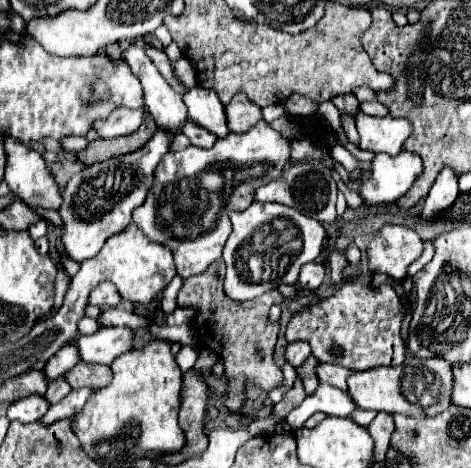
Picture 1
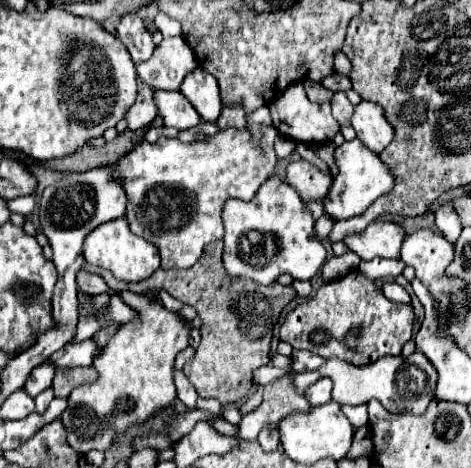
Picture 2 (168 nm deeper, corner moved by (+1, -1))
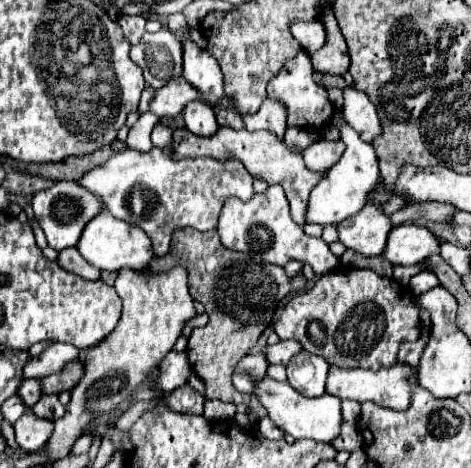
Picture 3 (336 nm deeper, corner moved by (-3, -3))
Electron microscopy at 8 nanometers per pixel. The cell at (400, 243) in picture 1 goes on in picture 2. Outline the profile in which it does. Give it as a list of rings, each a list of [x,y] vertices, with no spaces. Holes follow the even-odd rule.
[[[376,219],[364,231],[344,237],[344,245],[352,249],[364,261],[374,259],[374,257],[398,259],[404,235],[406,233],[400,225],[392,221]]]

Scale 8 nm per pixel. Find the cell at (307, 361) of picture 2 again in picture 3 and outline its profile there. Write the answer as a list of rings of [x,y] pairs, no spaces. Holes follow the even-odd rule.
[[[280,341],[278,345],[268,345],[268,347],[264,349],[268,361],[270,361],[270,363],[278,363],[278,365],[282,365],[282,363],[288,365],[288,361],[290,361],[292,357],[296,357],[298,351],[302,351],[302,347],[300,347],[300,343],[296,343],[296,341]]]

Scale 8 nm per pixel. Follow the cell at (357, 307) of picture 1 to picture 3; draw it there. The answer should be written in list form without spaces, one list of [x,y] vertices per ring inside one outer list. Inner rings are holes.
[[[338,267],[320,277],[320,281],[306,293],[292,297],[276,323],[276,333],[280,339],[298,341],[304,351],[320,355],[330,365],[338,367],[362,367],[362,369],[380,369],[396,363],[396,355],[402,343],[416,341],[420,337],[420,319],[418,309],[412,301],[412,291],[398,285],[388,277],[380,277],[370,269],[356,267]]]

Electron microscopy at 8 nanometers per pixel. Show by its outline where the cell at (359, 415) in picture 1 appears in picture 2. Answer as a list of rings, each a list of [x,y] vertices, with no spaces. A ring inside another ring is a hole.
[[[342,405],[342,411],[344,415],[348,417],[348,421],[354,425],[354,427],[360,427],[360,425],[368,425],[368,411],[366,411],[366,405]]]

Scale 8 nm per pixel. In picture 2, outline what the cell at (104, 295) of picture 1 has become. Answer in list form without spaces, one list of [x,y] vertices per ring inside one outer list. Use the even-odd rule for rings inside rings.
[[[80,267],[78,275],[76,275],[76,281],[78,281],[78,289],[86,295],[100,295],[100,293],[108,293],[108,285],[106,281],[96,275],[96,273],[90,273],[86,271],[84,267]]]

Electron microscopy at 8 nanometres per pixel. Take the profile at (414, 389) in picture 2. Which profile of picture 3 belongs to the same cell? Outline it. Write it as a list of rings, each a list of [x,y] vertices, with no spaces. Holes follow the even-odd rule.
[[[394,363],[392,367],[382,367],[380,371],[372,369],[342,369],[332,365],[330,375],[326,381],[326,391],[340,399],[354,399],[354,401],[374,401],[382,407],[394,409],[394,411],[406,411],[410,407],[412,399],[412,387],[418,387],[416,369],[406,363]]]

